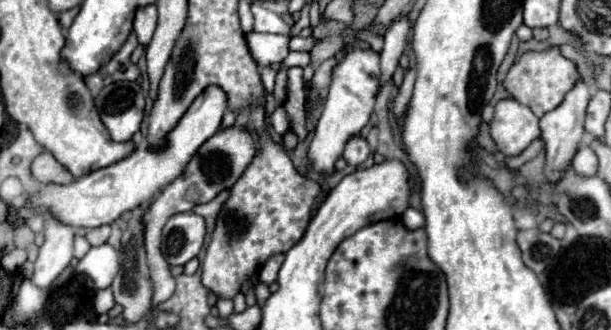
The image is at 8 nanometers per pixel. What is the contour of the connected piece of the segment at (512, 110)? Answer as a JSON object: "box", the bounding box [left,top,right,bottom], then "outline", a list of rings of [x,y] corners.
{"box":[489,99,541,157],"outline":[[[501,99],[497,105],[495,105],[495,117],[489,125],[489,131],[491,131],[491,137],[493,141],[497,143],[499,151],[505,155],[505,157],[515,157],[519,155],[521,151],[525,151],[529,147],[531,141],[539,139],[541,137],[541,129],[539,129],[539,117],[525,105],[521,105],[519,101],[515,99]]]}

